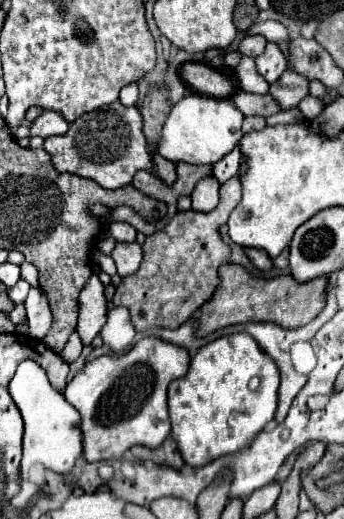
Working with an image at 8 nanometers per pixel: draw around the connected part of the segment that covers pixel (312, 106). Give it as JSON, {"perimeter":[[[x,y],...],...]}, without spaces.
{"perimeter":[[[306,96],[306,98],[302,98],[302,102],[298,104],[298,108],[300,108],[300,112],[302,112],[308,120],[314,120],[314,118],[318,118],[318,116],[320,116],[320,112],[322,112],[324,104],[322,104],[318,98]]]}

